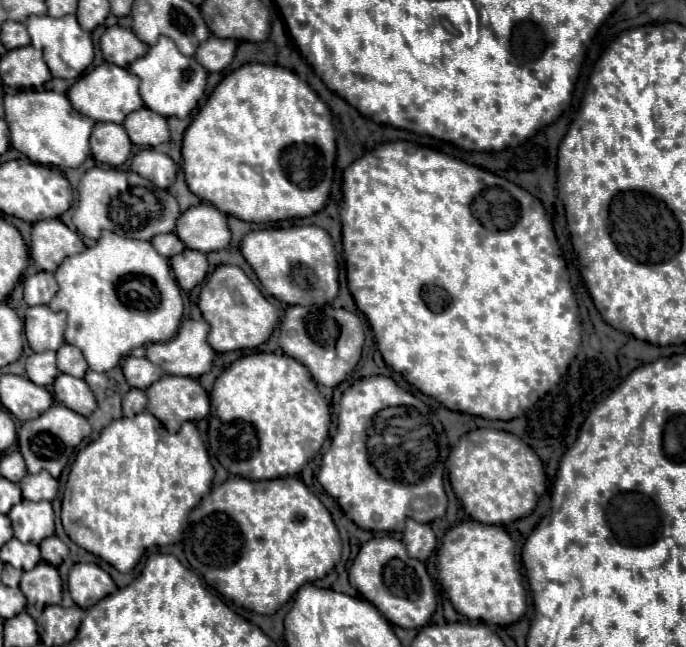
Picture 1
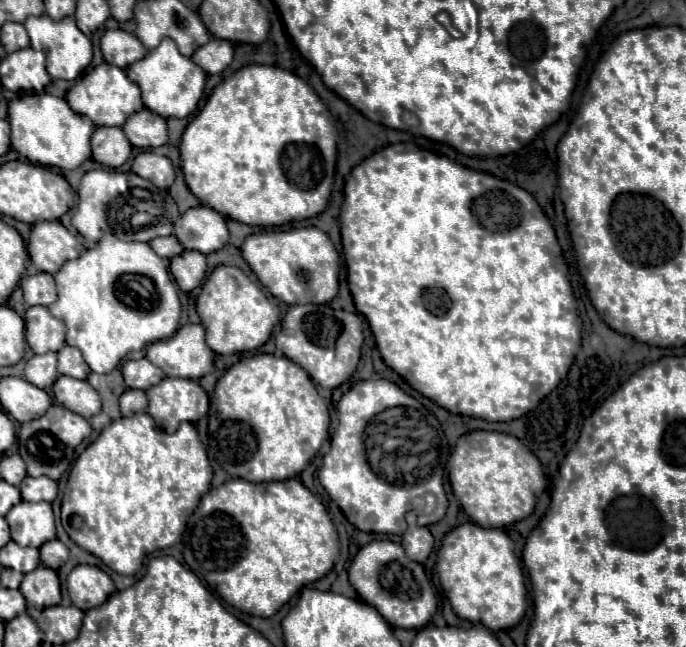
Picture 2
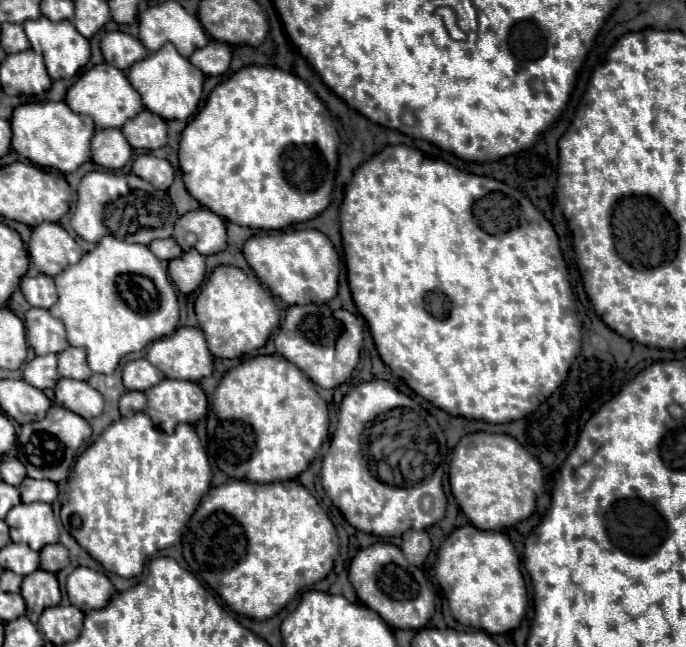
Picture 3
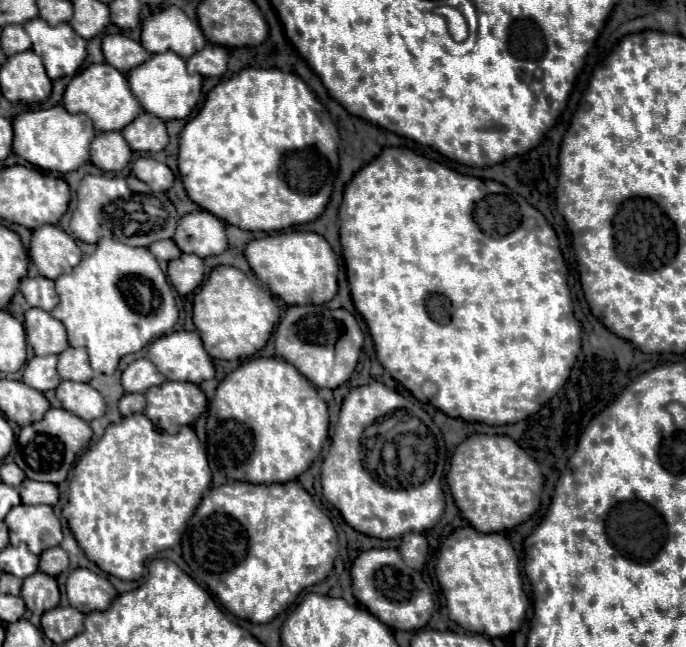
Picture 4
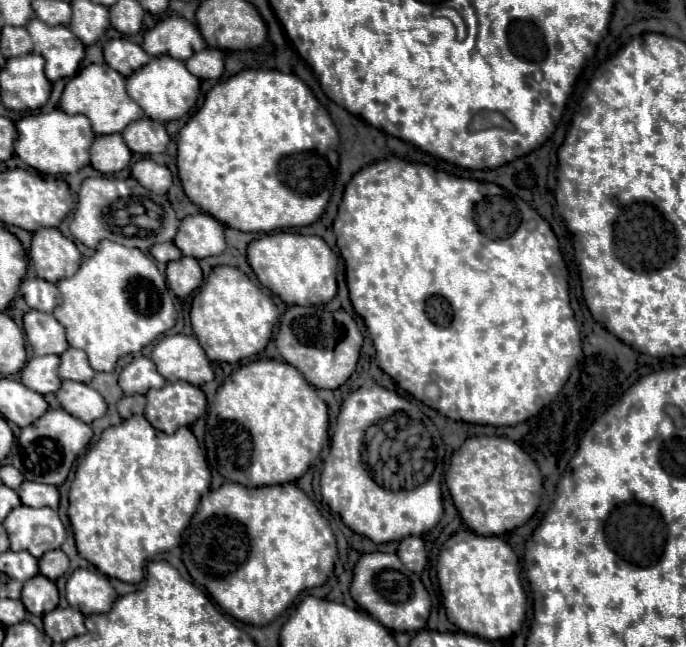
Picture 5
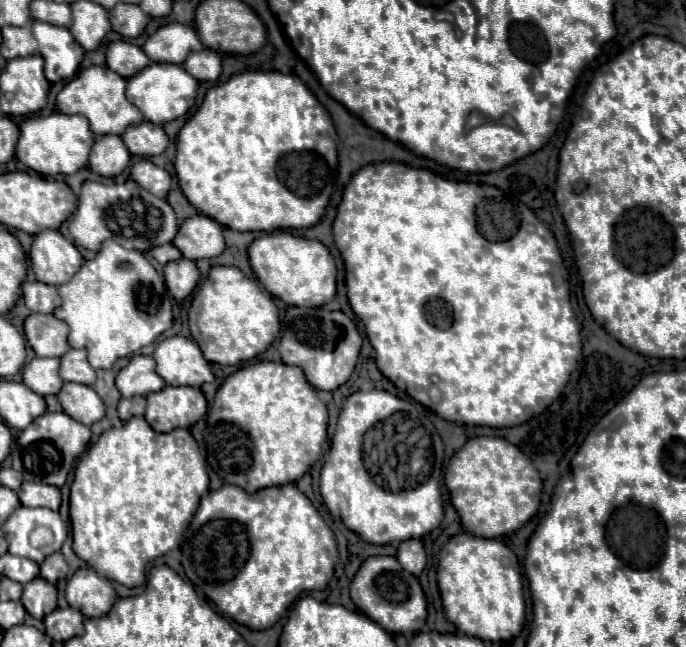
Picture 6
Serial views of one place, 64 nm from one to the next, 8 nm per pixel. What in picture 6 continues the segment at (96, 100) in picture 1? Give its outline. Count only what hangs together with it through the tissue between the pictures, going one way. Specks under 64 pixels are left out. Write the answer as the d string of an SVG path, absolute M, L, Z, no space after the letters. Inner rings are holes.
M90 66L86 70L80 70L70 82L66 82L66 86L56 96L56 110L64 114L84 114L90 120L90 130L98 136L122 136L128 126L136 126L144 120L144 116L140 116L140 110L128 104L124 92L126 80L122 76L112 72L108 66Z

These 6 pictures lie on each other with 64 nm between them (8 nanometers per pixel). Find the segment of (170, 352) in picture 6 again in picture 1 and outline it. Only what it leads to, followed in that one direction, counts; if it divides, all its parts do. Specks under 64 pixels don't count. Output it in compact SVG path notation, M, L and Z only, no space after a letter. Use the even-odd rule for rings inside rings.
M186 320L176 338L166 344L148 344L146 358L160 366L166 374L200 378L210 372L214 350L206 342L208 324L204 320Z

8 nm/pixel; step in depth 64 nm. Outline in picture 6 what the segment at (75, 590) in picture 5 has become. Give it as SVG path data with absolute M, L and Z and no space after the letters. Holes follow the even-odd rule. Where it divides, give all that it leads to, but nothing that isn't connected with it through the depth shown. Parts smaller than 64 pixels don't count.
M92 568L76 570L66 586L68 604L88 618L108 614L116 598L112 582L98 576Z

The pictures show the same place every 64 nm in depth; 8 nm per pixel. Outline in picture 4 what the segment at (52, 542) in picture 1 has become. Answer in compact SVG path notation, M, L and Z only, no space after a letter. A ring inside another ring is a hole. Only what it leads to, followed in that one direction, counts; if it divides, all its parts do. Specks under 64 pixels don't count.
M56 546L56 548L48 548L40 554L40 572L48 574L48 576L58 576L60 572L64 572L68 568L70 560L68 554Z

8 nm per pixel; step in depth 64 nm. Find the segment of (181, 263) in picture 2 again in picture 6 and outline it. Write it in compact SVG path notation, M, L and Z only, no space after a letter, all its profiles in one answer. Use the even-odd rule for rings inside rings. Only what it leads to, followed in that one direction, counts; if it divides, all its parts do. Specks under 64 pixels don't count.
M180 258L180 260L164 266L166 288L178 302L182 302L184 298L188 298L192 294L198 278L200 278L200 272L192 260Z

